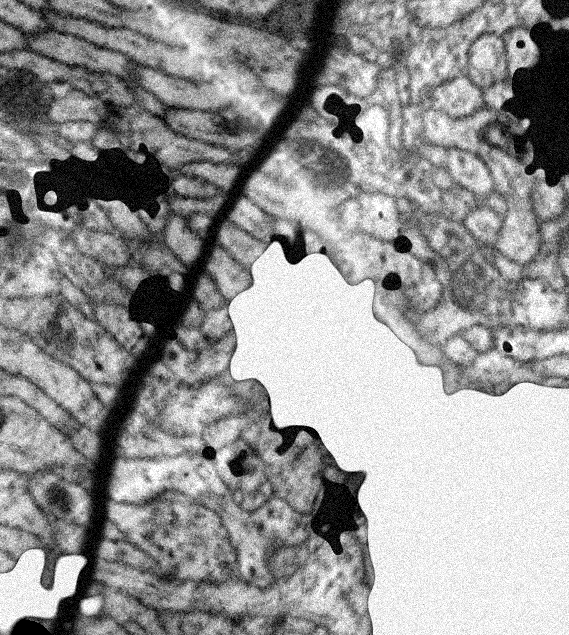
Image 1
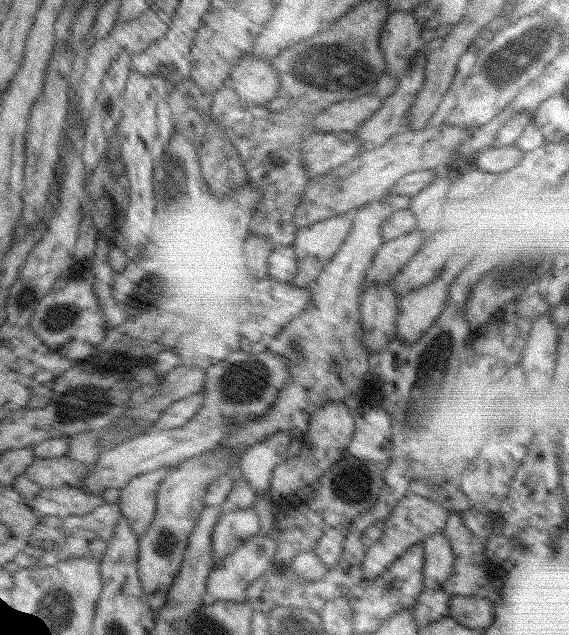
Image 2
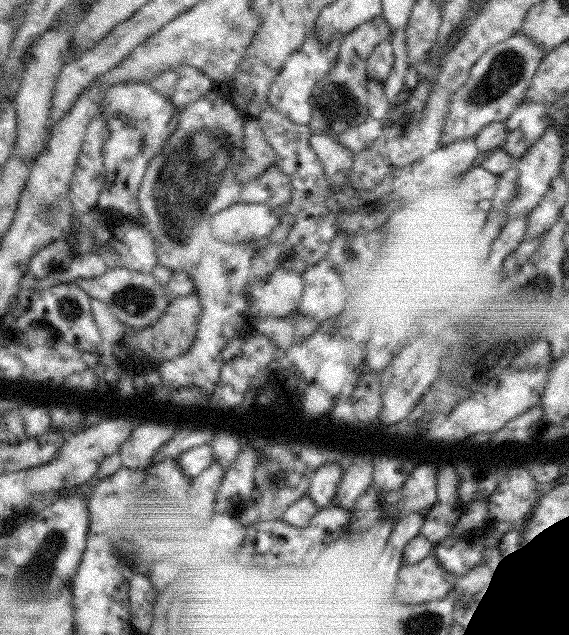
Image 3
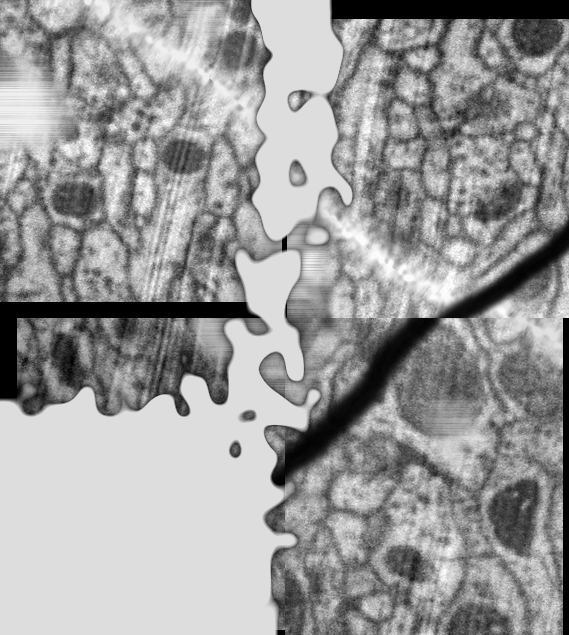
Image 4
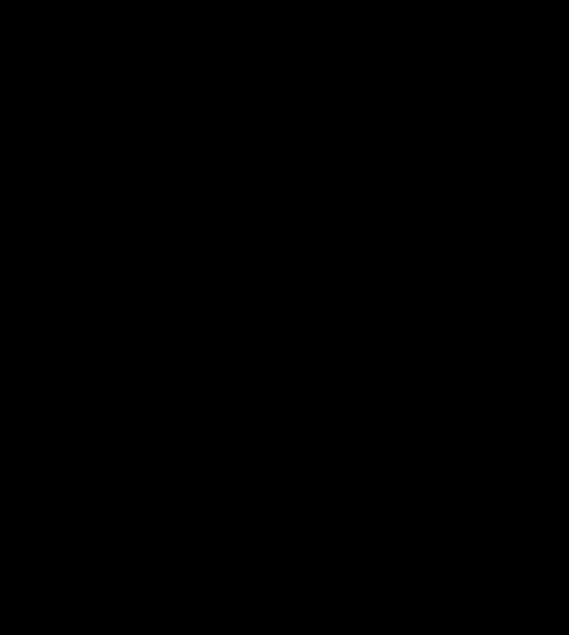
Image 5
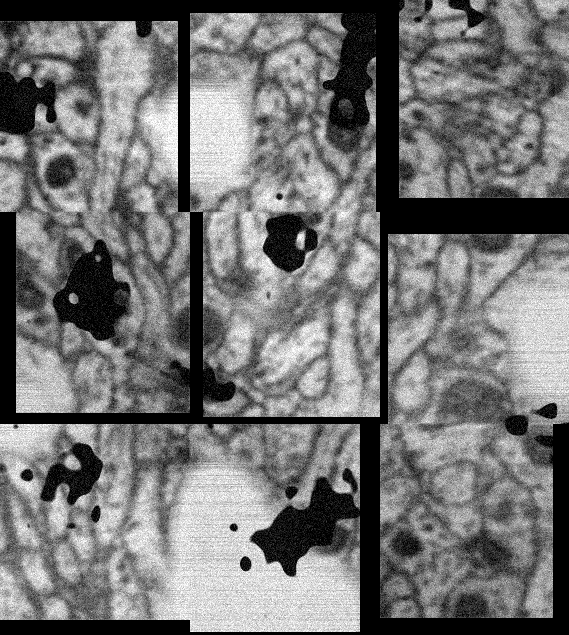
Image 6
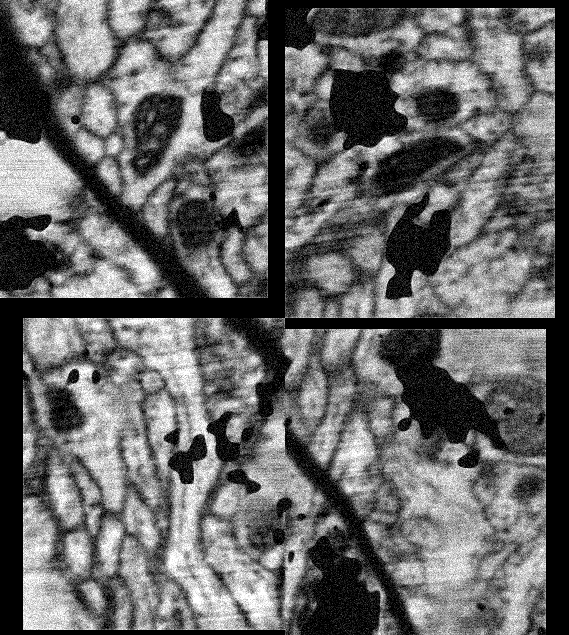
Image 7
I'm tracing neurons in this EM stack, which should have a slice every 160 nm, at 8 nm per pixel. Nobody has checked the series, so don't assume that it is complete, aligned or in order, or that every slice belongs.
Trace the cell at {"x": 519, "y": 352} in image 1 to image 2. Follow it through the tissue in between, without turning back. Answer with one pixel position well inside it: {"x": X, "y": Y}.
{"x": 232, "y": 527}

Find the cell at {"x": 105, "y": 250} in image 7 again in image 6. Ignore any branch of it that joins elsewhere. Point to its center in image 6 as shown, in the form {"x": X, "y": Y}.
{"x": 101, "y": 217}

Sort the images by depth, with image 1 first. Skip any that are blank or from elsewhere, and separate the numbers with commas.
1, 2, 3, 4, 6, 7

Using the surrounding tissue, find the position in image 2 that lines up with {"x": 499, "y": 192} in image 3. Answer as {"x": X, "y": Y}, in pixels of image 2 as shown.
{"x": 518, "y": 168}

